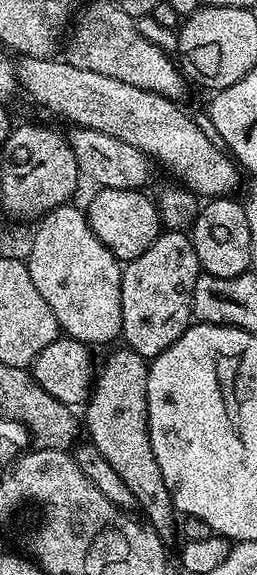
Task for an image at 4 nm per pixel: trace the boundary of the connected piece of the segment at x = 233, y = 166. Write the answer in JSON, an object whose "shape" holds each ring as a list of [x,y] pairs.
{"shape":[[[24,56],[16,66],[17,80],[38,105],[45,106],[52,114],[61,114],[72,126],[94,128],[106,132],[106,136],[126,140],[126,144],[141,150],[153,163],[160,165],[161,162],[201,199],[226,198],[237,193],[241,167],[213,141],[207,129],[204,131],[190,115],[180,111],[179,101],[134,88],[134,84],[122,84],[122,80],[114,80],[114,76],[102,76],[102,72],[90,72],[66,60],[56,60],[52,56]]]}

